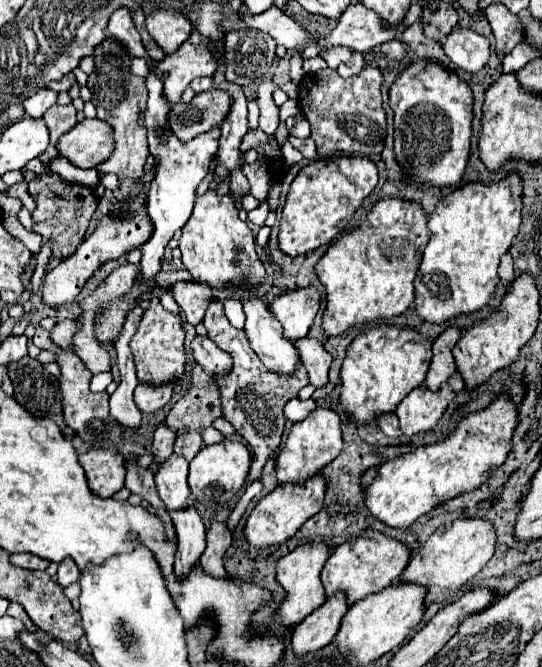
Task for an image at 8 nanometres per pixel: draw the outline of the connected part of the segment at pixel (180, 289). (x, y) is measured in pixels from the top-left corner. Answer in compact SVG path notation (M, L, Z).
M174 283L172 293L186 321L190 325L198 325L204 319L204 311L208 307L208 299L212 297L212 289L202 283Z

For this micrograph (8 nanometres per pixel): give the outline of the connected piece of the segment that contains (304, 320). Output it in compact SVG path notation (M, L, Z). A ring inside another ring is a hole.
M316 287L286 291L272 301L270 309L282 323L286 339L302 339L308 335L308 329L320 309L320 291Z

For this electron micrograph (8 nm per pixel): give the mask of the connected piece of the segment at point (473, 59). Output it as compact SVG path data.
M456 27L448 35L444 51L456 67L466 69L470 73L478 73L488 63L490 43L484 35L476 33L474 29Z

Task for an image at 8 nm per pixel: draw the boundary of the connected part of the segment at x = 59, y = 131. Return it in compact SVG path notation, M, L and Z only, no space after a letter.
M54 105L54 107L50 107L50 111L46 111L44 121L50 129L50 147L46 153L40 155L40 161L48 163L50 159L58 157L56 143L58 143L60 135L64 135L66 131L70 131L76 125L76 109L74 109L74 105L66 105L66 107Z

